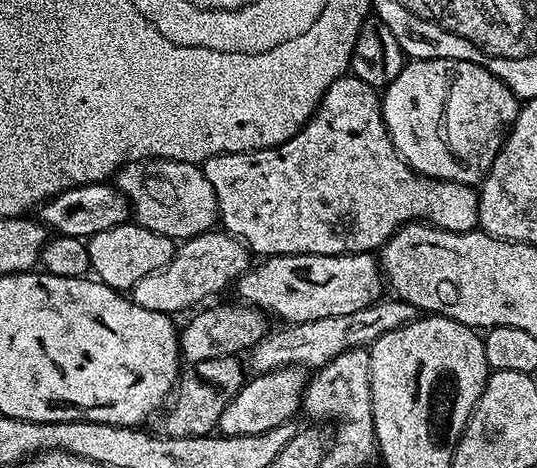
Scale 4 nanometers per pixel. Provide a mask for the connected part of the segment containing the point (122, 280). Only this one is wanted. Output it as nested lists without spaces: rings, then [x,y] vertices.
[[[136,222],[112,226],[112,230],[100,230],[100,234],[91,236],[86,240],[90,272],[102,283],[107,284],[109,288],[114,288],[121,293],[132,290],[136,286],[136,282],[140,282],[140,278],[145,278],[147,274],[152,274],[152,270],[160,270],[164,266],[168,266],[168,262],[172,262],[174,257],[175,247],[176,242],[172,238],[168,238],[164,234],[156,234]]]

